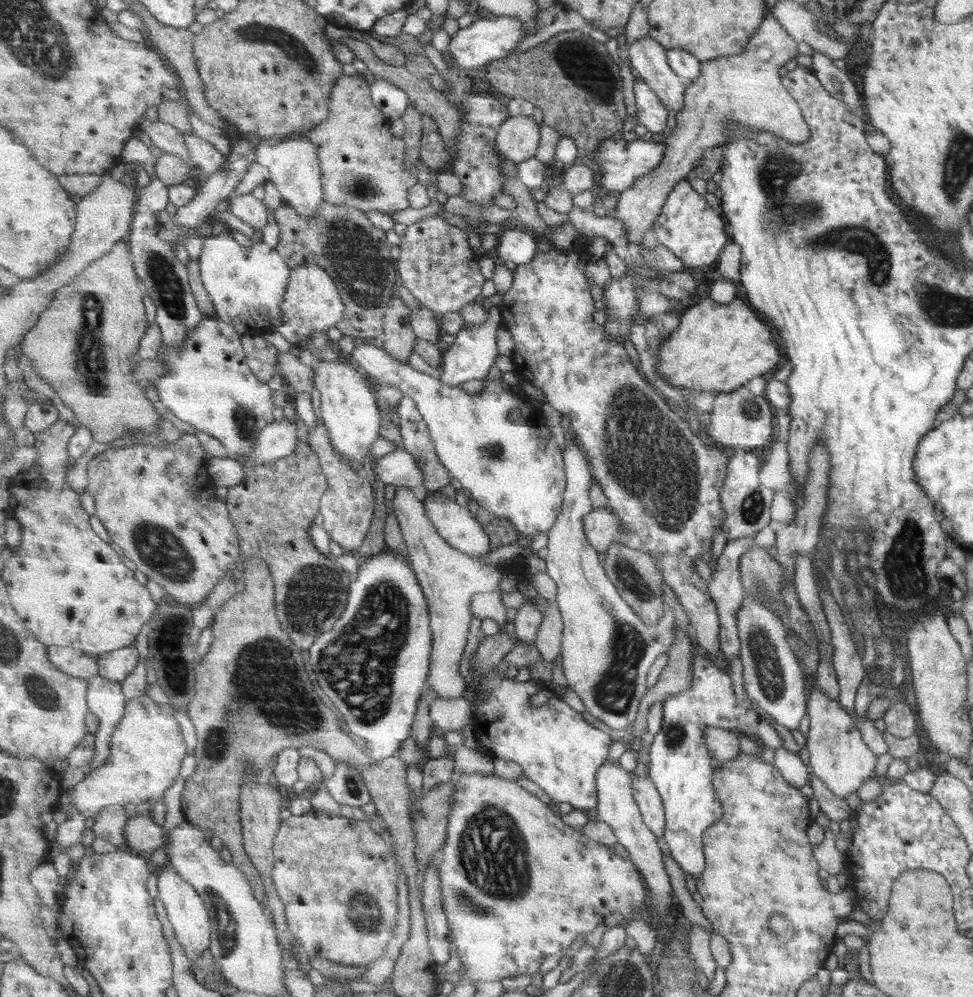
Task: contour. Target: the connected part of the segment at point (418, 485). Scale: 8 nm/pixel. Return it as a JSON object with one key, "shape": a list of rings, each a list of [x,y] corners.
{"shape":[[[399,447],[394,452],[388,453],[386,456],[380,458],[377,466],[374,467],[377,468],[377,470],[374,470],[376,478],[386,484],[393,484],[396,487],[409,486],[421,493],[425,490],[427,476],[423,471],[423,466],[417,459],[417,456],[406,448]]]}

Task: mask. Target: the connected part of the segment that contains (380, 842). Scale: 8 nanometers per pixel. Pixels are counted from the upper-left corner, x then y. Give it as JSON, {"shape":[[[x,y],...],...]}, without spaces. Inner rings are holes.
{"shape":[[[311,810],[304,815],[292,815],[289,819],[283,821],[280,833],[276,837],[275,844],[275,873],[274,878],[283,901],[287,906],[287,917],[292,932],[300,940],[301,945],[310,957],[327,958],[340,964],[346,964],[354,967],[364,967],[371,962],[380,960],[390,946],[392,939],[395,937],[396,927],[399,923],[400,905],[399,905],[399,880],[400,866],[395,856],[388,835],[376,834],[372,830],[369,821],[355,820],[346,818],[342,815],[330,816],[325,812]]]}

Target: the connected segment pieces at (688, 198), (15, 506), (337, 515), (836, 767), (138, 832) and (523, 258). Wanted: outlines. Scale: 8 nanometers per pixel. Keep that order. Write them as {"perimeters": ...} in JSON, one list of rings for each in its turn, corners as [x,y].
{"perimeters":[[[[690,179],[682,180],[672,191],[654,231],[659,242],[674,251],[689,267],[696,268],[717,262],[729,240],[726,220],[708,205],[700,192],[690,184]]],[[[60,419],[52,428],[37,433],[35,446],[41,454],[40,460],[32,470],[15,479],[10,506],[11,513],[22,523],[23,542],[14,550],[13,556],[5,560],[6,568],[1,576],[7,582],[16,611],[42,642],[50,647],[78,648],[100,659],[112,650],[135,646],[142,628],[154,619],[158,603],[152,598],[150,590],[136,580],[134,570],[124,564],[107,539],[96,532],[91,521],[93,516],[86,512],[80,492],[68,480],[72,468],[68,464],[71,457],[69,446],[77,429],[68,420]]],[[[322,412],[318,416],[317,427],[309,430],[308,441],[321,456],[329,480],[329,489],[325,494],[321,510],[324,526],[338,544],[349,552],[357,553],[367,541],[368,533],[376,518],[375,487],[370,480],[365,478],[363,473],[353,470],[348,464],[344,464],[337,452],[334,452],[331,432],[325,424]]],[[[817,685],[808,689],[807,716],[810,718],[807,749],[808,765],[816,775],[836,796],[844,797],[875,775],[877,755],[865,745],[855,720],[844,710],[837,700],[830,700]]],[[[150,814],[131,818],[126,830],[127,847],[139,854],[148,856],[158,848],[166,849],[168,832]]],[[[509,229],[500,233],[497,254],[501,261],[528,264],[538,256],[536,237],[522,230]]]]}

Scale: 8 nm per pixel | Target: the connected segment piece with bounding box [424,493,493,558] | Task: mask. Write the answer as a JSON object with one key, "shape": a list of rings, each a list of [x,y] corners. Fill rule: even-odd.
{"shape":[[[427,493],[424,501],[439,533],[457,550],[476,558],[492,552],[492,539],[469,506],[460,506],[442,493]]]}

